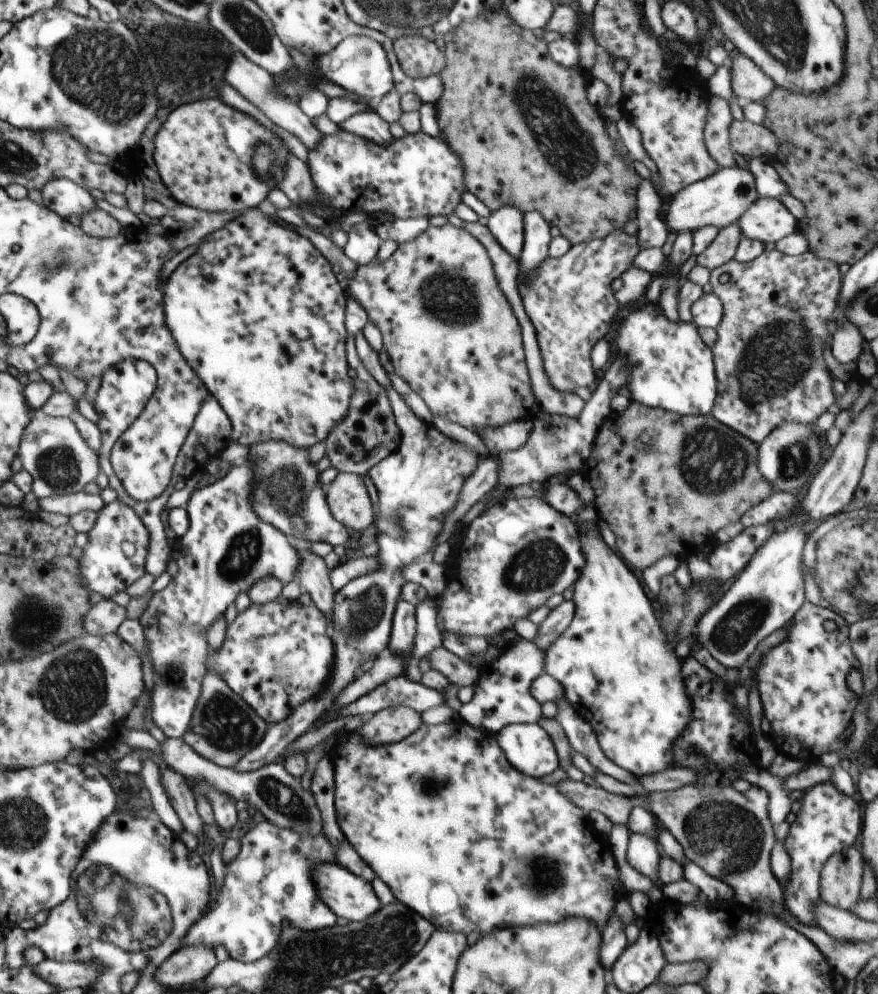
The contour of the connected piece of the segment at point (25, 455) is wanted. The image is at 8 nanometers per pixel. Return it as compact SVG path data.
M37 412L27 426L17 457L32 476L32 491L43 503L82 491L84 486L99 476L102 465L98 452L82 437L76 422L68 420L68 417L53 417Z

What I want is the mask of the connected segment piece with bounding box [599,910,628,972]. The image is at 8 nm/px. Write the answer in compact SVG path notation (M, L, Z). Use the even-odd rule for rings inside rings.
M614 910L611 917L608 917L601 932L603 937L599 957L603 967L608 972L615 963L615 960L624 952L624 949L628 945L624 929L624 923L622 923L620 916Z

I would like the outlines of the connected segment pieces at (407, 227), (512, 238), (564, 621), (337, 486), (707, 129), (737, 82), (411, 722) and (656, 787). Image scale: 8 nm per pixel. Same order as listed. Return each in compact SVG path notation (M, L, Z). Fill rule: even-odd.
M428 217L415 219L391 219L377 226L376 234L382 241L394 241L403 245L416 240L429 226Z
M505 206L491 211L487 227L500 246L518 260L524 246L524 213L515 206Z
M564 601L552 609L546 620L538 625L538 632L531 641L547 654L549 646L570 626L575 615L574 601Z
M339 472L325 495L332 516L346 528L362 532L373 523L371 496L361 476Z
M710 95L709 111L703 130L709 155L718 162L720 168L737 166L734 159L735 152L729 141L729 128L734 117L728 101L725 98Z
M747 56L732 58L730 66L733 93L739 100L744 98L748 103L763 102L776 87L772 79Z
M409 706L379 710L356 730L369 745L391 745L404 740L422 725L421 713Z
M674 766L660 772L635 777L648 794L654 791L673 791L686 785L695 784L697 779L692 769Z

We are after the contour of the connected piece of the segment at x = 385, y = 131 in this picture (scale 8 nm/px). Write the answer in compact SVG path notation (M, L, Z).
M356 111L356 114L347 118L339 128L365 138L367 141L385 145L394 139L389 125L376 111Z

